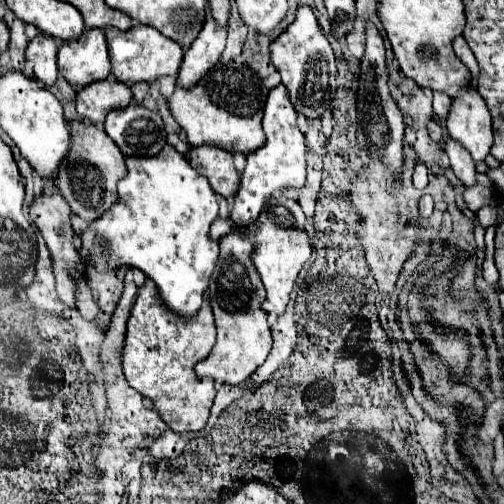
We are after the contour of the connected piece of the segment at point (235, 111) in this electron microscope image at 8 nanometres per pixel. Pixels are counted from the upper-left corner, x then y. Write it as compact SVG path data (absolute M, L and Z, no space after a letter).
M227 60L217 62L195 86L175 86L173 96L167 98L167 106L177 124L185 130L191 146L211 144L227 152L241 150L249 154L265 144L261 120L267 92L261 78L249 66L239 60Z

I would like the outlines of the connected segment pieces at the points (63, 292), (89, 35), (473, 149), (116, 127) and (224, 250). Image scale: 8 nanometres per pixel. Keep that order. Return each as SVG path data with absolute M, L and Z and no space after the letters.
M49 186L49 188L43 190L43 194L41 194L39 198L35 198L35 200L31 202L29 214L31 214L31 220L35 222L35 226L39 228L39 232L43 234L43 238L45 238L45 242L47 242L47 248L51 250L59 298L61 298L67 306L75 306L75 284L73 284L73 278L71 278L71 274L69 274L69 268L77 268L77 266L79 266L79 254L77 254L77 248L75 248L75 232L73 232L71 222L69 222L71 210L69 210L67 202L63 200L63 196L61 196L53 186Z
M99 28L85 30L77 40L63 42L57 52L57 66L61 76L77 90L105 80L111 72L105 32Z
M467 84L453 98L447 122L449 136L459 140L473 156L475 162L485 160L493 146L493 130L491 130L491 114L483 96Z
M137 104L111 110L105 118L105 132L125 156L155 156L167 144L161 116Z
M233 230L219 240L221 254L209 286L209 302L217 324L217 342L211 354L195 366L199 376L211 376L217 384L235 386L245 382L265 362L273 346L267 312L261 308L265 300L263 282L259 282L259 272L251 266L251 246L253 240L243 230Z

